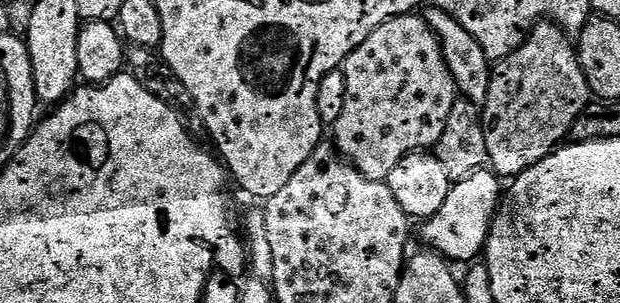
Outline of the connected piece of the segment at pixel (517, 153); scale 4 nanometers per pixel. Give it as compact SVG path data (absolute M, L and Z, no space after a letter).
M537 24L525 44L503 61L501 68L504 69L501 72L499 69L488 95L484 133L491 171L501 178L515 178L530 170L530 166L542 162L542 158L549 156L569 139L574 122L585 115L590 107L590 93L577 45L559 24Z

